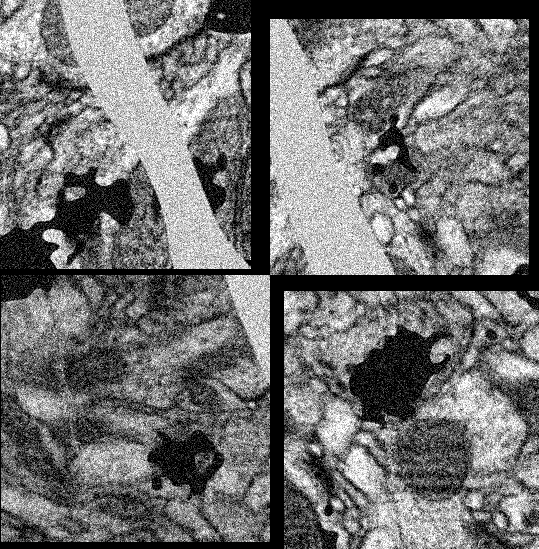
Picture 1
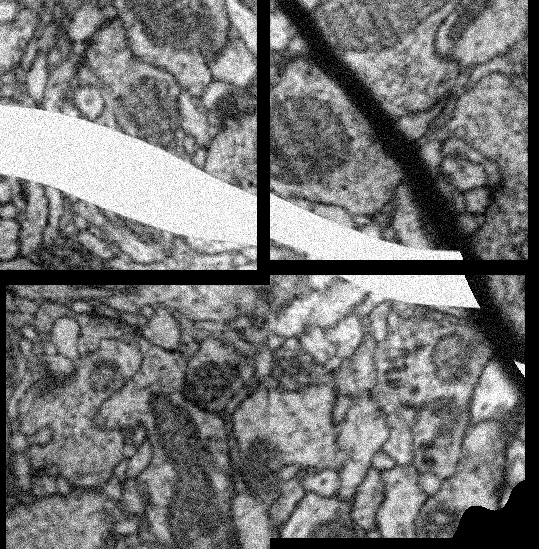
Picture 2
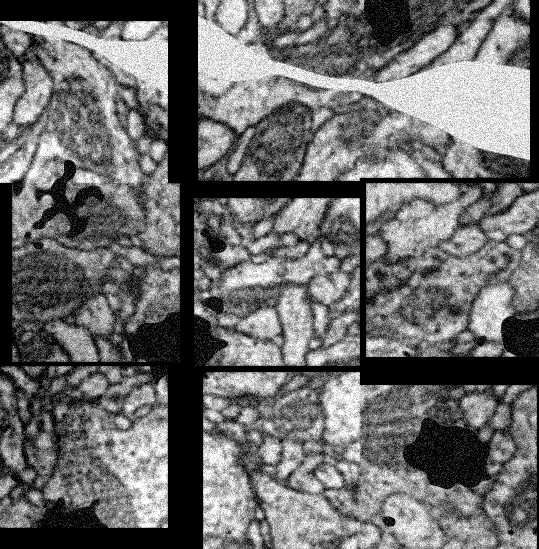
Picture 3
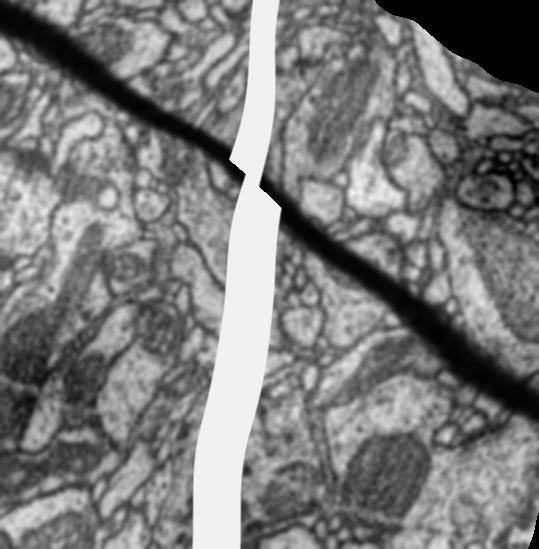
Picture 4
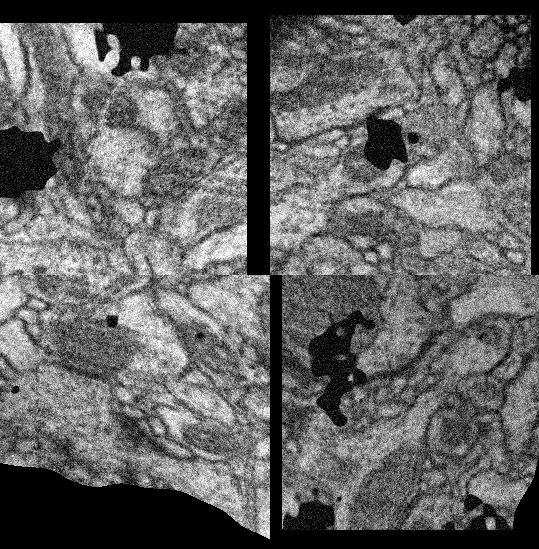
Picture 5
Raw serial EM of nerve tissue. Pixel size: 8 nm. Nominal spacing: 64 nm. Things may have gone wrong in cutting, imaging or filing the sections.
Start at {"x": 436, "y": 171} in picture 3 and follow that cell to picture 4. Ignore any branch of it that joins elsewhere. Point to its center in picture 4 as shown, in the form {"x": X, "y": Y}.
{"x": 98, "y": 491}

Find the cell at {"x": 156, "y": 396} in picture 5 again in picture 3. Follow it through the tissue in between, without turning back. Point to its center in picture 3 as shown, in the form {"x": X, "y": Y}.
{"x": 302, "y": 481}

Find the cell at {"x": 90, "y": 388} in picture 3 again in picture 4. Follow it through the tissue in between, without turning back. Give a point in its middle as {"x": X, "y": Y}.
{"x": 418, "y": 254}

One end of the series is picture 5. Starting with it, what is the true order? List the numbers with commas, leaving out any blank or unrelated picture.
5, 1, 4, 2, 3

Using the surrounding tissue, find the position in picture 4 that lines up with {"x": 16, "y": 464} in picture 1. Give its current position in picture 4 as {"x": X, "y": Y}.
{"x": 83, "y": 484}

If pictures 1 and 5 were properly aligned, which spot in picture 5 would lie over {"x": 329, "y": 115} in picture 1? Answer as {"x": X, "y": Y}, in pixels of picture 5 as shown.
{"x": 321, "y": 152}

